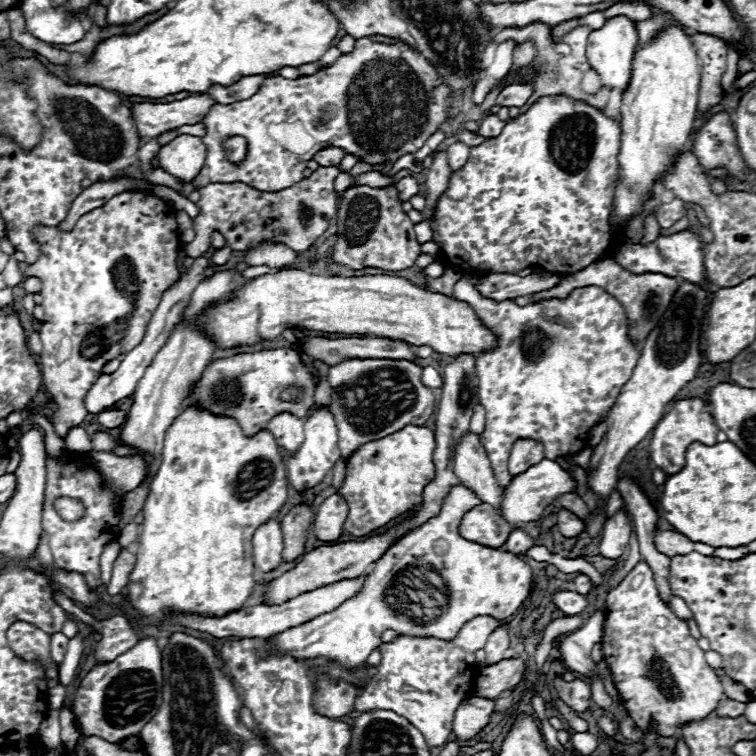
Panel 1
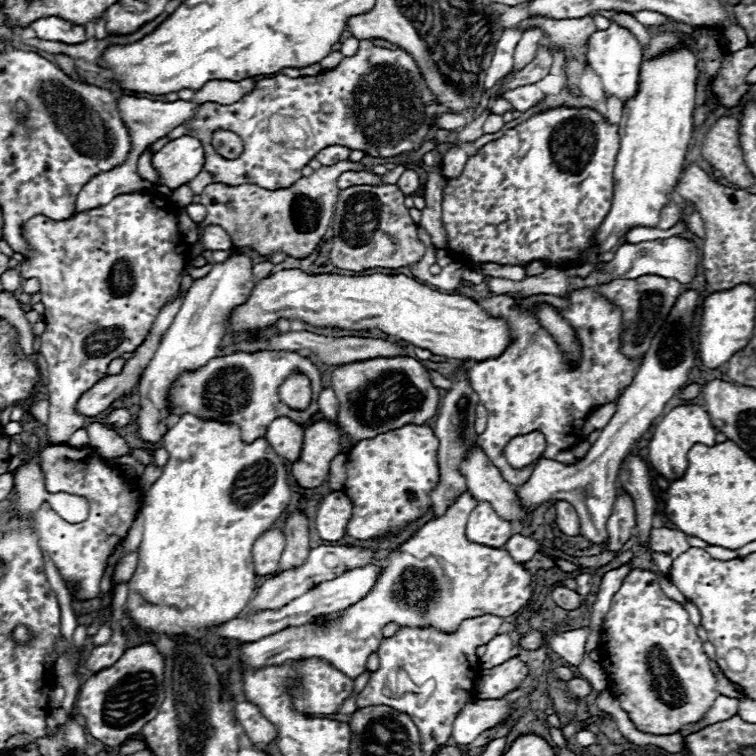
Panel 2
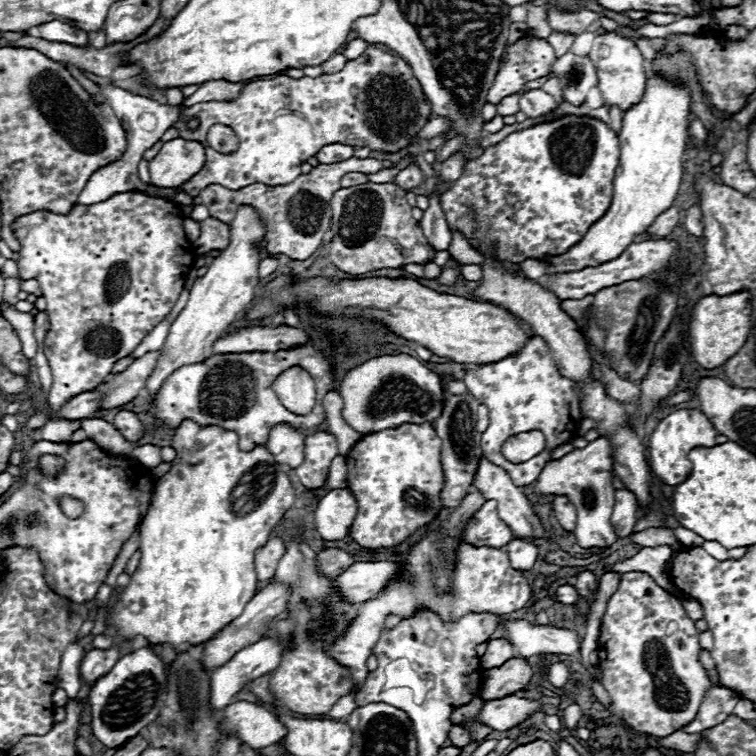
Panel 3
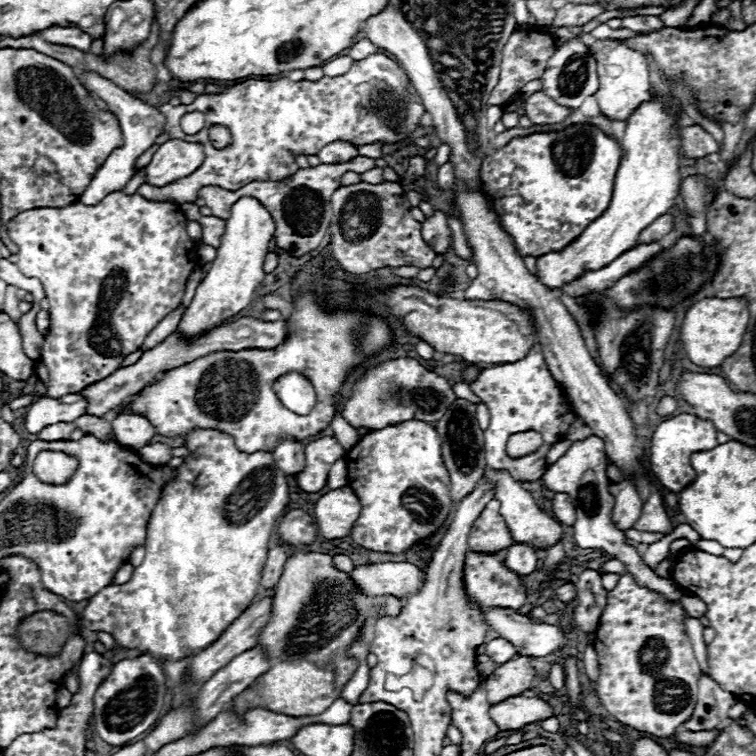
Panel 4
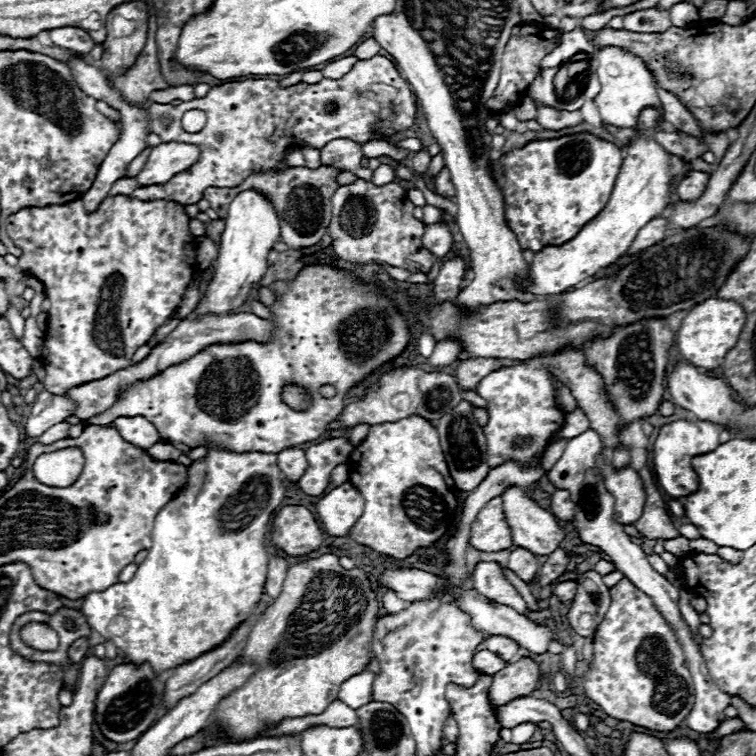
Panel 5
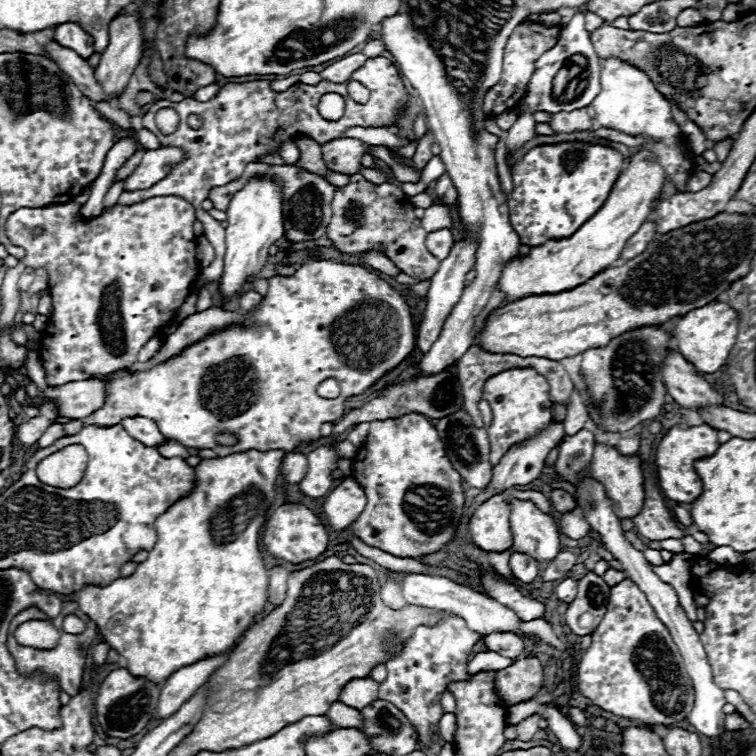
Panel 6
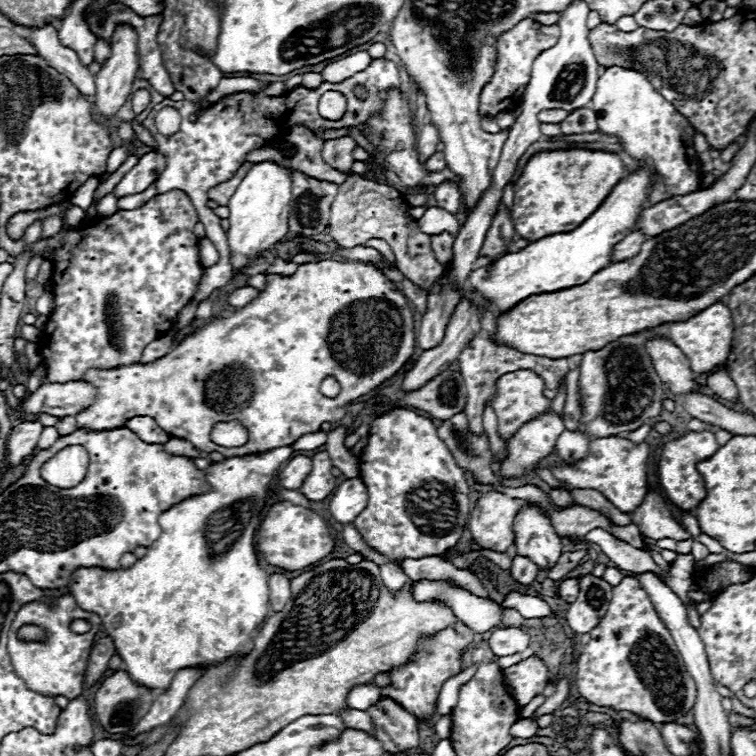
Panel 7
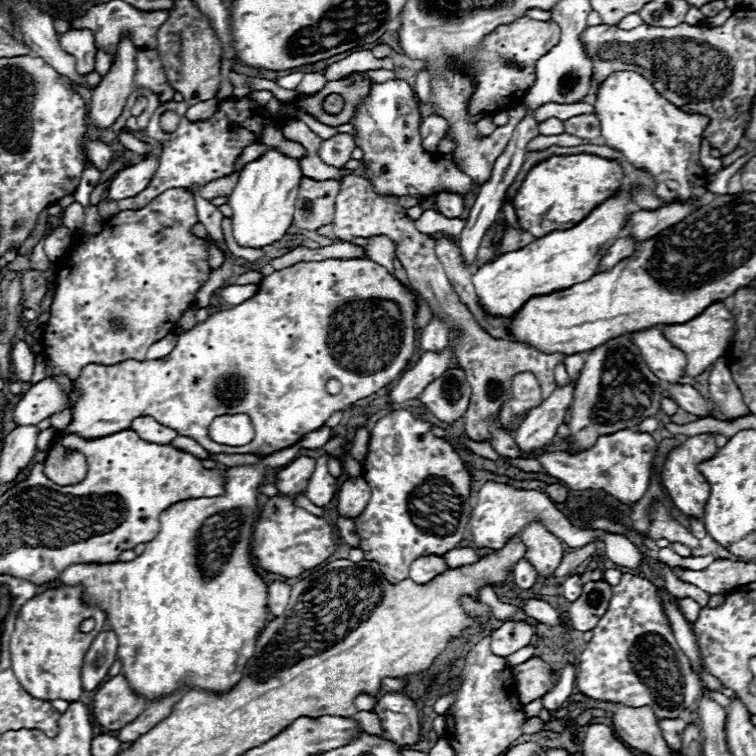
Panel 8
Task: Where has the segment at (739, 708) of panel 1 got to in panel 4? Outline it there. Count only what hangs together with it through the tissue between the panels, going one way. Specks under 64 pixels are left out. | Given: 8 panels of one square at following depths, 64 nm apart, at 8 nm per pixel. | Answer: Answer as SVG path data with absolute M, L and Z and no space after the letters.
M702 672L698 680L698 700L692 716L684 722L684 728L690 732L714 730L728 716L726 712L738 702L738 698L730 692L724 692L708 674Z

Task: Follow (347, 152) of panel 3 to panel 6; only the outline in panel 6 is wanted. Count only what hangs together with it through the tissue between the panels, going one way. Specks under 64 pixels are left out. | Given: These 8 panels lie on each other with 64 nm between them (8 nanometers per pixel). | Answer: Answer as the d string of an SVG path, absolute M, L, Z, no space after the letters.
M336 138L322 146L324 164L342 174L356 174L360 168L360 156L364 154L364 144L356 138Z

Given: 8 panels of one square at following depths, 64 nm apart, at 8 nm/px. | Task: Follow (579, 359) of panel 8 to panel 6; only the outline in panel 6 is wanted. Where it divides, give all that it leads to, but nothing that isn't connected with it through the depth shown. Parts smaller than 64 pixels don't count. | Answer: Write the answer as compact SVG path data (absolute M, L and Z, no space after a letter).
M574 388L572 396L570 396L570 404L566 406L566 418L562 420L562 424L564 424L564 432L568 436L576 434L578 430L586 428L586 424L588 424L588 408L582 404L578 388Z

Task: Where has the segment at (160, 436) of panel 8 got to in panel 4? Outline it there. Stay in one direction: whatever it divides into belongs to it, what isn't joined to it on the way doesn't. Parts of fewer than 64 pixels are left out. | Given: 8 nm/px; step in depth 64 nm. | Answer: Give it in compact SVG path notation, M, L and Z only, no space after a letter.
M120 414L110 424L118 442L134 450L148 446L152 436L156 434L154 426L144 416L138 416L138 414Z

